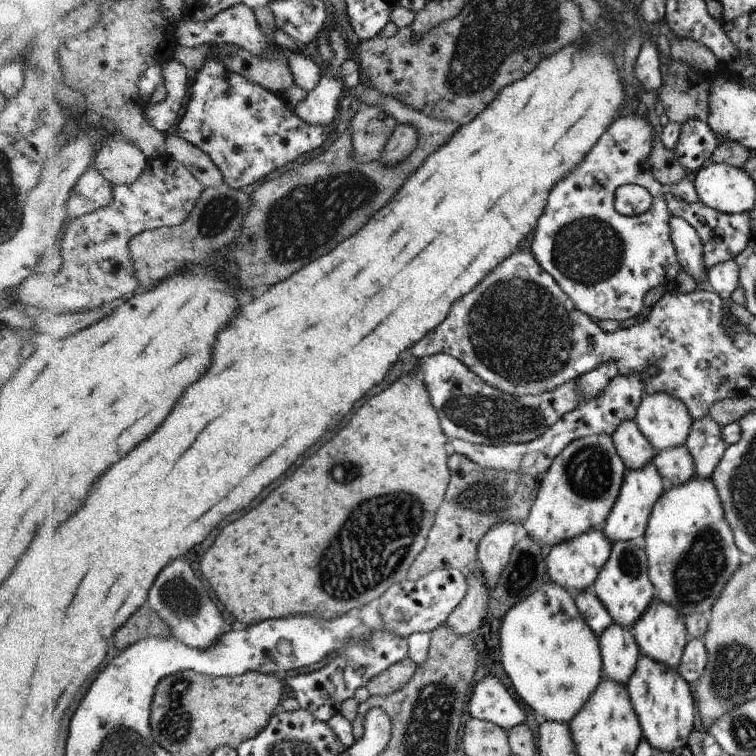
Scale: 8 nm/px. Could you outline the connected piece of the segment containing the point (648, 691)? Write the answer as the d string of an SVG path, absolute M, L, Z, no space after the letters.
M642 655L638 660L636 671L629 679L627 690L640 720L644 741L648 741L654 749L670 753L677 753L687 746L686 740L696 722L696 708L688 682L676 669L670 669L669 666Z

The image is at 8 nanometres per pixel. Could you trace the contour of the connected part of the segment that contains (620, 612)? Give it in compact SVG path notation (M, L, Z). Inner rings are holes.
M641 537L630 541L612 542L611 548L609 563L602 568L591 590L615 624L631 628L649 611L650 604L656 598L656 588L649 576L645 540Z

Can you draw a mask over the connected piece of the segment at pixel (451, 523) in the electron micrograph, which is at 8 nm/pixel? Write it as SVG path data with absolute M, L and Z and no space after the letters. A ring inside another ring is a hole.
M457 453L448 460L448 468L452 478L444 501L437 511L438 524L433 524L424 549L416 556L408 570L407 579L410 581L418 581L439 569L459 570L464 577L470 577L478 568L477 548L484 537L500 520L523 524L536 499L539 477L530 469L513 471L507 475L497 469L483 468ZM506 506L510 506L510 514L504 514Z

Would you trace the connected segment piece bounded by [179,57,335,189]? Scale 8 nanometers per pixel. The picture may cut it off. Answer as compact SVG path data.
M224 58L211 59L207 66L194 76L192 96L187 112L179 126L179 135L191 143L191 146L202 148L218 167L224 172L226 183L236 189L246 187L266 178L274 170L292 164L300 156L319 148L329 137L334 123L322 127L308 125L290 108L283 94L271 92L260 84L234 73Z

